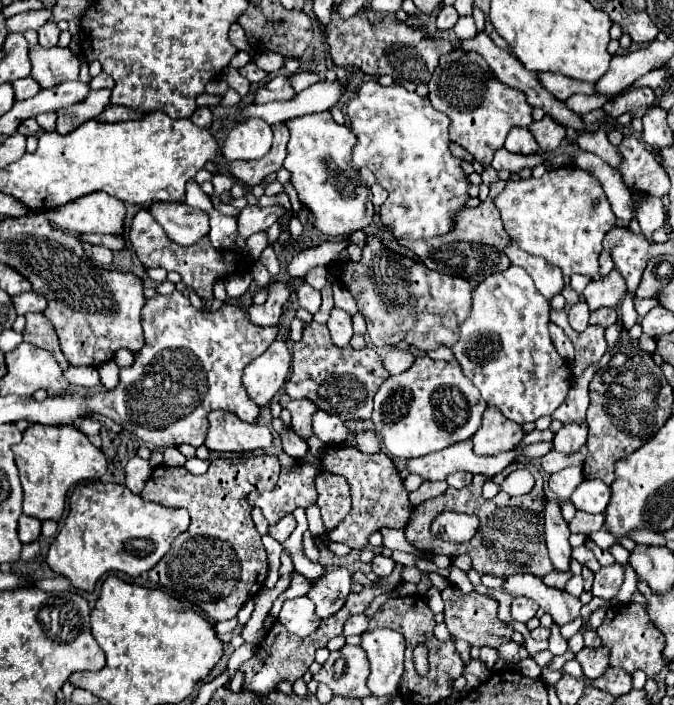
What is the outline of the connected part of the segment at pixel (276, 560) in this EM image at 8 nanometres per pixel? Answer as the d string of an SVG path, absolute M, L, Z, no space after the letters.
M264 534L262 540L264 540L264 548L268 552L270 570L278 570L280 568L280 550L282 550L282 544L274 542L274 538L270 538L270 534Z

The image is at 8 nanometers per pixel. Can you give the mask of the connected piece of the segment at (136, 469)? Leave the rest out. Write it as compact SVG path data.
M134 456L134 458L130 458L128 464L126 464L126 486L128 486L132 492L140 494L150 474L152 474L152 468L150 468L148 460L142 460L140 456Z

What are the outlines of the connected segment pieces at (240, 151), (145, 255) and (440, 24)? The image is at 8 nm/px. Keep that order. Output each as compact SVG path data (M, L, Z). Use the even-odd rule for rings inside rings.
M250 118L234 126L224 140L222 154L228 160L256 160L266 156L272 146L272 126L262 118Z
M144 208L134 216L132 228L128 232L128 240L130 240L136 256L144 264L144 268L164 268L168 272L172 272L172 270L178 272L182 276L184 284L188 288L192 288L202 300L212 300L214 298L212 288L218 282L218 278L228 280L236 274L246 274L246 272L250 272L250 268L254 264L254 260L242 250L218 250L218 248L214 248L208 236L204 236L200 242L196 242L188 248L178 246L176 242L172 242L166 236L162 226Z
M442 6L438 10L438 16L436 16L436 28L438 30L450 30L454 28L454 24L458 22L458 12L454 6Z

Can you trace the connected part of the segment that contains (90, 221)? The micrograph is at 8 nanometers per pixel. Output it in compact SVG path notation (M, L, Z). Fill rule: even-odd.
M102 192L82 196L78 202L68 202L58 210L44 212L54 226L78 234L120 234L124 230L124 214L124 204Z

